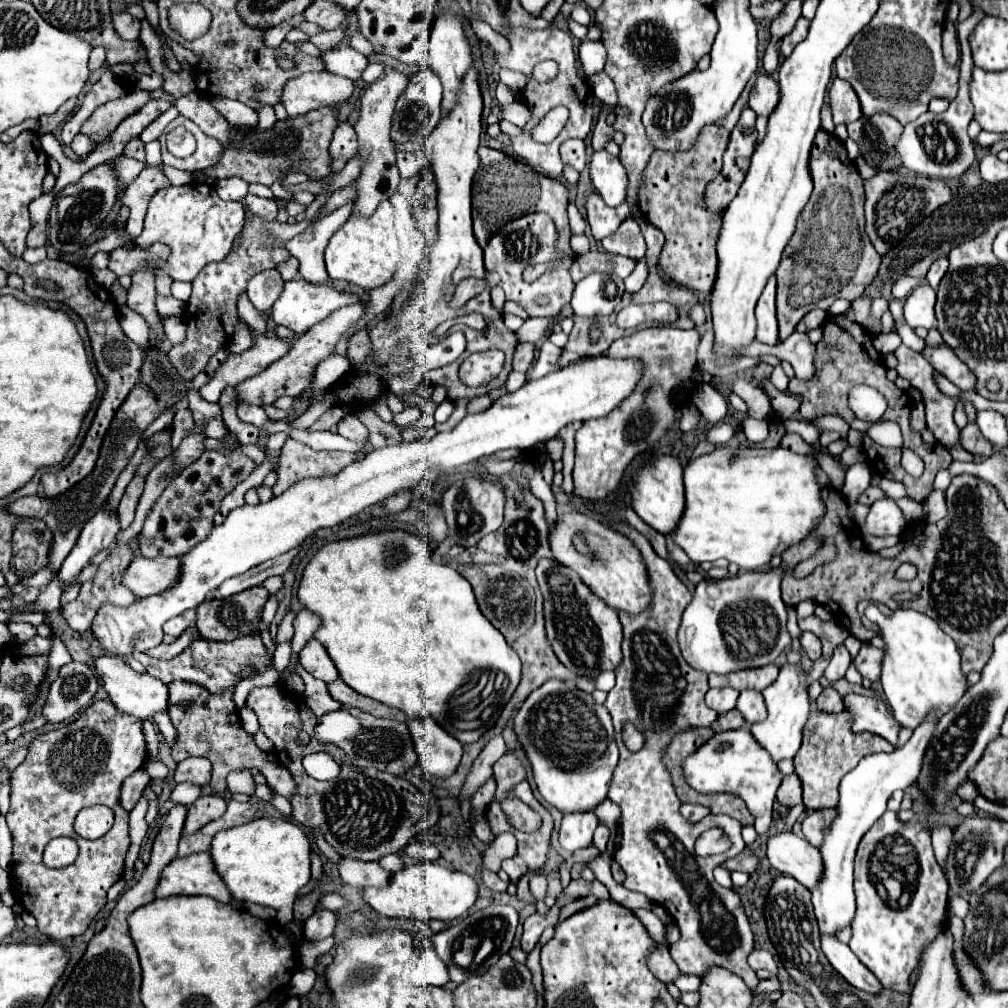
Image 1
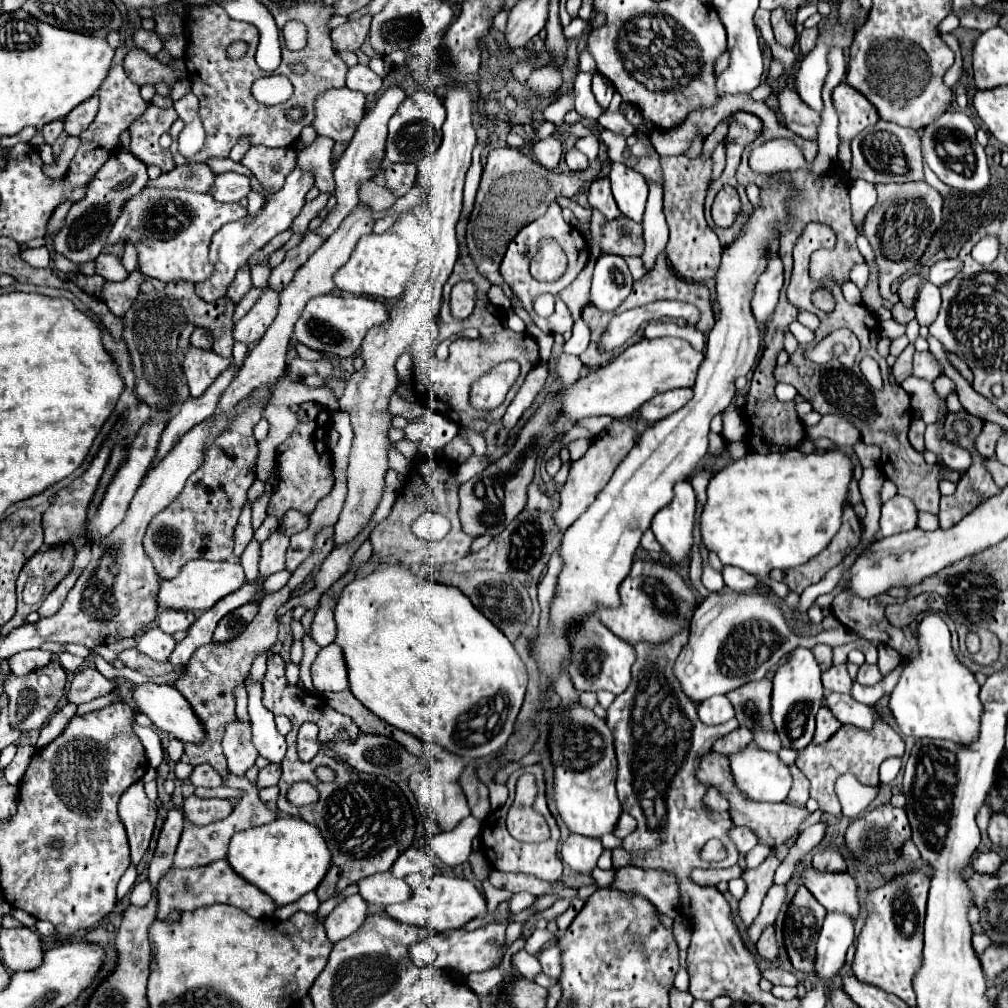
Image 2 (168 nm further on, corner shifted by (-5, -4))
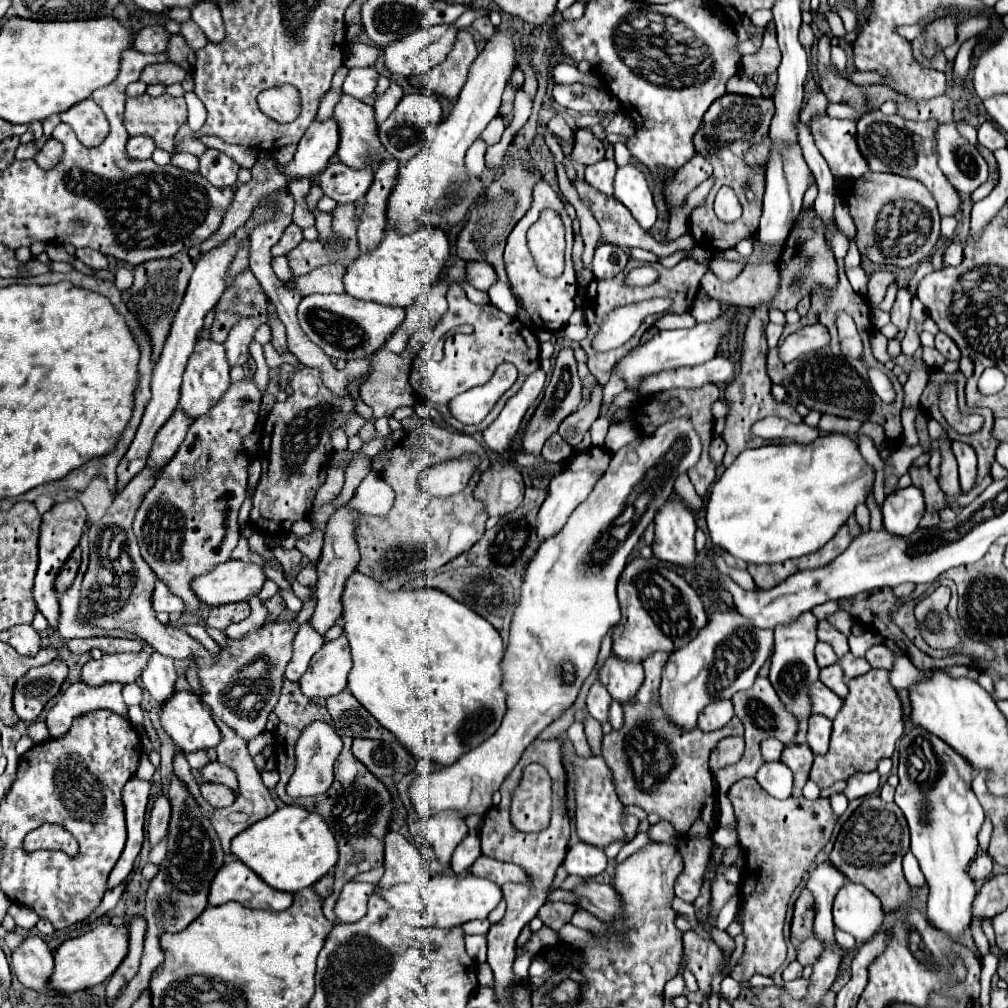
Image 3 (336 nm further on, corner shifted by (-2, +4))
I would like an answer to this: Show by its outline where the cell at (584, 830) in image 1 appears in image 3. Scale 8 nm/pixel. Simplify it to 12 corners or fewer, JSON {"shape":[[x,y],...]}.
{"shape":[[580,841],[568,849],[568,875],[594,879],[606,869],[602,849]]}

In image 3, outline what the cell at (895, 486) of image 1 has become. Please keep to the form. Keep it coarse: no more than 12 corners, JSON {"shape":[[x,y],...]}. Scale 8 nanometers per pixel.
{"shape":[[808,611],[774,631],[770,683],[796,719],[808,687],[818,619]]}

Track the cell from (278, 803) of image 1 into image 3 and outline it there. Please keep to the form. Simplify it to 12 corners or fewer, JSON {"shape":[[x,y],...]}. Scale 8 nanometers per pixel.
{"shape":[[183,625],[178,627],[198,639],[213,655],[220,652],[219,645],[208,635],[205,627]]}

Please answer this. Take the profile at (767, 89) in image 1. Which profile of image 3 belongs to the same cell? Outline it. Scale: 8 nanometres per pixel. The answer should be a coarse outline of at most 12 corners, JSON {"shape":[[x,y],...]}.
{"shape":[[816,117],[812,135],[836,179],[868,171],[856,123]]}

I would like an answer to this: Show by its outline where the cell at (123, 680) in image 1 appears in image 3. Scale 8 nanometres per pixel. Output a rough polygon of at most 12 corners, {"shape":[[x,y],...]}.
{"shape":[[176,691],[160,723],[182,753],[222,735],[196,693]]}

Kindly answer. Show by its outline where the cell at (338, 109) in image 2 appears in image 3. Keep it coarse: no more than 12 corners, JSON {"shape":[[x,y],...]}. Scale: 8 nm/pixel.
{"shape":[[342,95],[340,161],[352,169],[386,157],[374,107]]}

